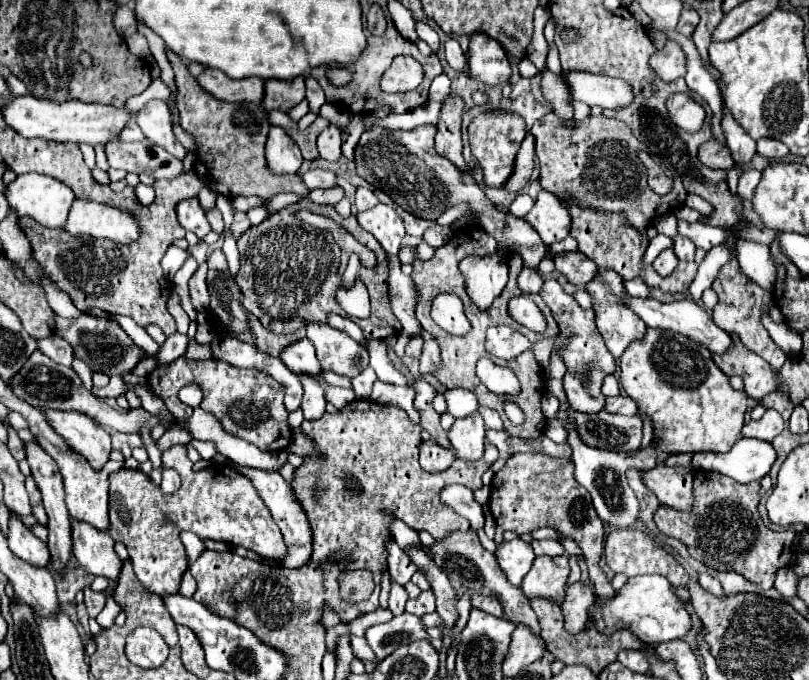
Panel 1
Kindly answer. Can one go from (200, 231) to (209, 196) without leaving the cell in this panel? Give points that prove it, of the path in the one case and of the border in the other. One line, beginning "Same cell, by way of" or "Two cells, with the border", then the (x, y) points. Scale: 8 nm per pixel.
Two cells, with the border (198, 195), (199, 202), (206, 213)

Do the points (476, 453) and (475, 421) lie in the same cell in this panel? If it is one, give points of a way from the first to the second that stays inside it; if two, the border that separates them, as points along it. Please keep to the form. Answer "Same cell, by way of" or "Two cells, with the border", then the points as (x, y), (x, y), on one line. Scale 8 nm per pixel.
Same cell, by way of (476, 437)

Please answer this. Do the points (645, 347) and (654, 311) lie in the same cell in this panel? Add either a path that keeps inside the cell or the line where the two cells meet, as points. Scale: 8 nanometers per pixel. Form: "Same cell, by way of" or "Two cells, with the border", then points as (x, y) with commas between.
Two cells, with the border (648, 328), (683, 334), (685, 337), (690, 338), (690, 340), (705, 346), (705, 349), (708, 349), (713, 355)

